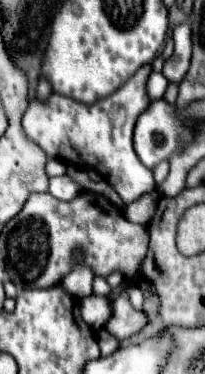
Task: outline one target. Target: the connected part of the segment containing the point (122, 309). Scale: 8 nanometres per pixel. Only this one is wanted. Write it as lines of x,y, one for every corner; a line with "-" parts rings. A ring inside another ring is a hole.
127,283
124,290
112,302
112,316
104,326
118,340
130,338
146,324
146,316
142,312
134,310
132,304
128,302
129,287
130,284

